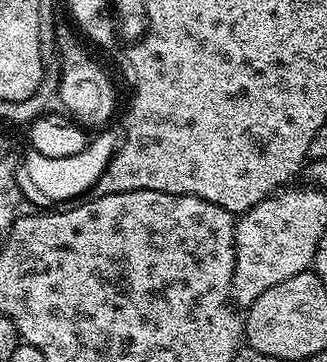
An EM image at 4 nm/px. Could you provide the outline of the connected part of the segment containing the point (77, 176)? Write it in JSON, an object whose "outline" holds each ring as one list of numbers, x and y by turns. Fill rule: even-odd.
{"outline":[[105,128,95,134,81,153,70,155,70,157,46,159,44,155,40,155,33,150,26,152,26,155,23,154,23,157,19,160,16,173,17,185,24,193,25,199,31,203,31,206,38,207,40,205,42,207,39,208,46,209,62,205,83,196,80,194,84,192,86,192,84,194,87,194,90,190,93,190,95,181,106,171,111,157,120,145,119,130,117,133,112,128]]}

